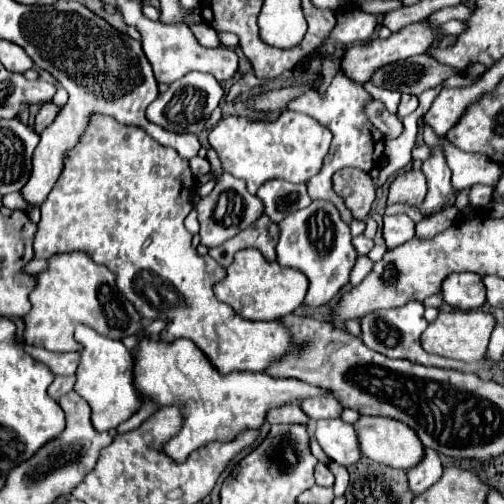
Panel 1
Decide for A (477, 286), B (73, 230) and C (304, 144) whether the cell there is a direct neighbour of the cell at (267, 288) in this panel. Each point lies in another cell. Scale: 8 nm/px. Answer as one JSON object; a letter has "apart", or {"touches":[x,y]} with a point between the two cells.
{"A":"apart","B":{"touches":[231,306]},"C":"apart"}

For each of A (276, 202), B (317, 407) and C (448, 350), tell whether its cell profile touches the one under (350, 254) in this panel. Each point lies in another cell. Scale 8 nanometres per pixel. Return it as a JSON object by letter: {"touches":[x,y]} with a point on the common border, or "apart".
{"A":{"touches":[296,210]},"B":"apart","C":"apart"}

